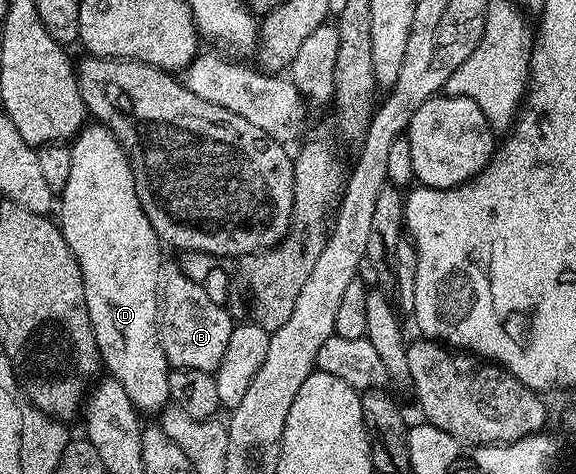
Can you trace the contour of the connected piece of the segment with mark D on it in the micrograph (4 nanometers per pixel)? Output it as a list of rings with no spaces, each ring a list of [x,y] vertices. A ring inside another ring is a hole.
[[[101,123],[87,124],[82,132],[73,138],[70,150],[72,175],[68,175],[68,187],[64,187],[60,195],[60,228],[72,255],[76,255],[76,263],[82,272],[84,295],[96,335],[98,356],[105,372],[116,378],[120,387],[124,387],[124,391],[128,391],[128,399],[132,399],[135,409],[143,414],[161,414],[170,401],[168,379],[171,371],[158,334],[158,282],[164,264],[163,246],[152,223],[148,223],[148,215],[144,215],[140,207],[130,158],[122,150],[122,144],[114,138],[114,132]]]

